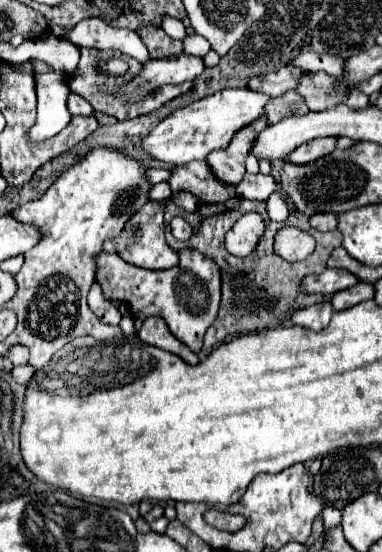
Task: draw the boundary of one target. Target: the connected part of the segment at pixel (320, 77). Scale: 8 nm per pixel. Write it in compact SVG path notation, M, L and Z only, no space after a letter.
M324 71L304 73L296 85L296 93L306 101L310 111L320 111L324 107L344 103L348 95L332 95L332 75Z

